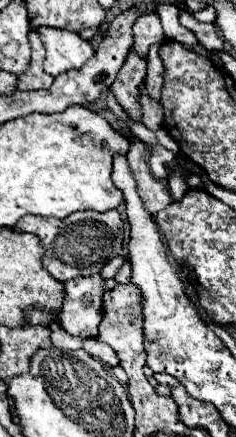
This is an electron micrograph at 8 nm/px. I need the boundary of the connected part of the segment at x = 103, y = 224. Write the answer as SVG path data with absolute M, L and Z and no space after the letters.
M118 210L108 212L74 212L64 220L42 218L42 216L22 216L16 224L16 230L32 232L44 244L44 268L60 282L68 282L76 276L98 274L104 264L112 258L124 254L124 222Z

